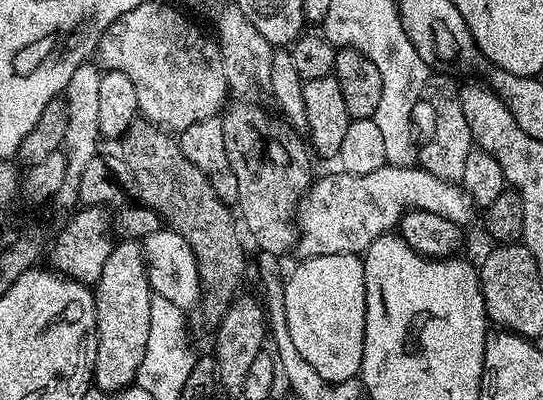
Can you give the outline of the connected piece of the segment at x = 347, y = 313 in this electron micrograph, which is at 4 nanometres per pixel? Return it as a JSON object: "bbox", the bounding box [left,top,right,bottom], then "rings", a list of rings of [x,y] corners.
{"bbox":[285,254,367,384],"rings":[[[329,254],[311,256],[300,261],[301,265],[294,270],[293,273],[288,273],[285,280],[285,309],[287,310],[287,334],[291,334],[291,342],[295,342],[295,350],[303,358],[303,362],[307,362],[307,366],[311,366],[311,370],[315,370],[315,374],[319,374],[319,378],[323,378],[329,384],[338,384],[344,380],[352,380],[360,373],[361,363],[363,362],[363,342],[365,341],[365,315],[367,314],[367,294],[365,293],[365,262],[360,255],[353,254]]]}

